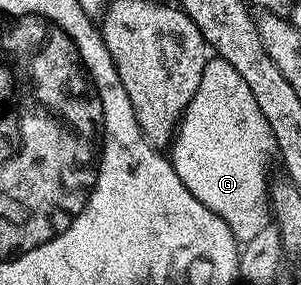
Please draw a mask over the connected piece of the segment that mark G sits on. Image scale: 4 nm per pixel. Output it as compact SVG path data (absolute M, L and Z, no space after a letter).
M217 56L207 57L200 88L182 113L182 121L172 143L172 161L176 176L244 244L268 225L272 218L272 194L266 191L266 173L270 153L275 153L272 128L244 84L240 72Z

